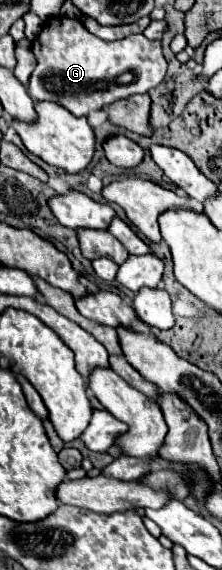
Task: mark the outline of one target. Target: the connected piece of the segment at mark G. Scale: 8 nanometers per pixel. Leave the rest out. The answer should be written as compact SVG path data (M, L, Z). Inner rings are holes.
M54 17L46 21L40 35L32 41L32 51L38 65L28 83L30 97L36 101L54 101L76 117L102 109L108 103L128 99L134 93L146 93L148 89L158 87L166 75L166 59L160 41L150 41L144 35L102 41L78 19L70 17ZM126 71L132 71L136 79L128 85L118 85L116 77Z

